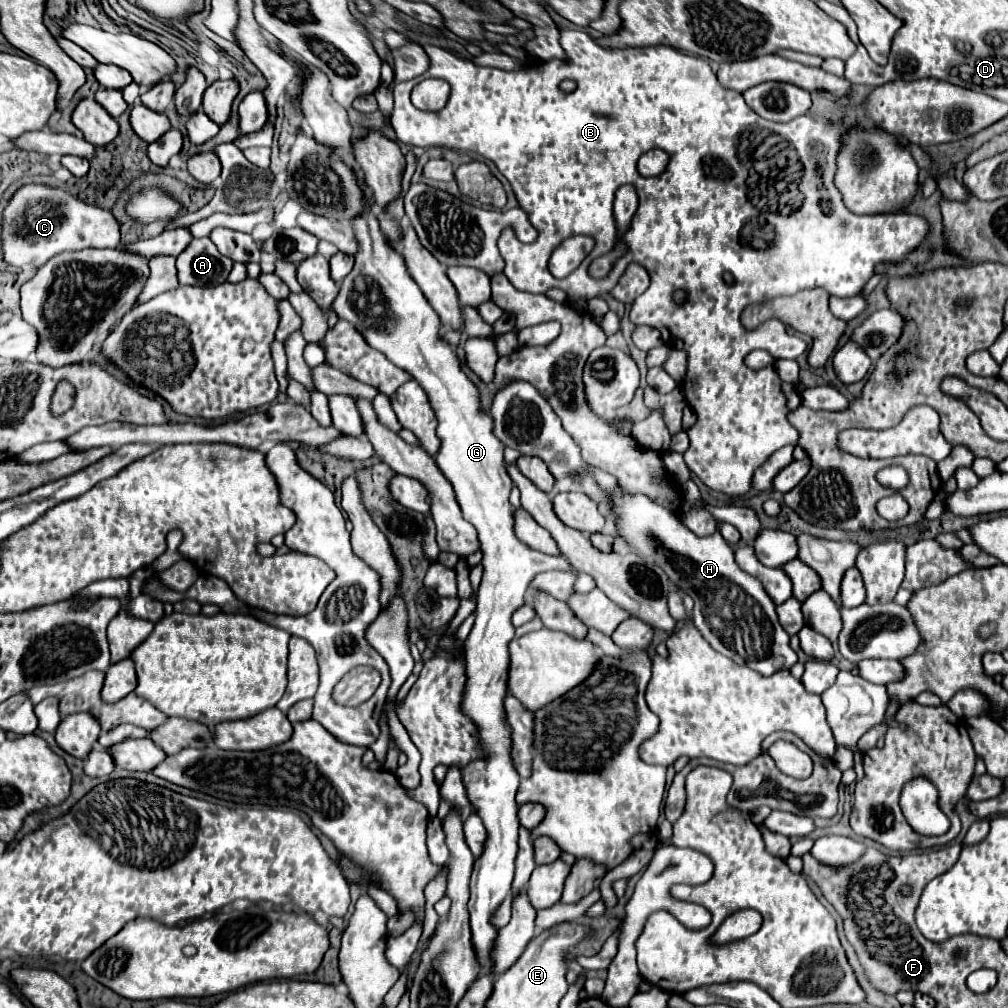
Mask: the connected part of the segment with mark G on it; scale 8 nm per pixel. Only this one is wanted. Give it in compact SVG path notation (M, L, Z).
M365 212L365 216L359 216L353 222L355 236L361 244L361 252L355 256L355 266L353 270L343 278L339 284L339 294L333 300L331 308L339 314L339 318L351 322L355 330L367 340L369 346L385 354L397 368L409 372L419 386L425 390L429 404L439 420L437 436L441 440L441 448L437 452L437 466L443 472L443 476L453 484L457 504L461 506L463 518L471 522L479 534L481 550L483 550L483 580L477 590L477 608L475 608L475 626L471 634L465 640L465 690L461 694L461 714L467 716L477 728L475 728L475 738L481 758L475 758L467 762L461 768L463 784L467 790L467 800L475 806L479 818L483 820L483 826L487 828L487 840L483 854L475 860L473 874L471 874L471 898L469 898L469 914L471 914L471 932L473 932L473 946L477 948L477 958L481 964L487 968L489 966L489 950L493 946L493 940L497 936L497 928L489 922L495 908L509 896L511 892L511 882L513 882L513 868L515 868L515 854L517 854L517 830L519 830L519 820L517 820L517 802L515 802L515 792L519 786L519 774L513 764L513 740L511 740L511 726L507 724L507 714L505 714L505 698L507 698L507 668L509 668L509 642L515 636L515 628L511 624L511 614L525 604L525 594L529 590L529 582L533 576L537 576L543 570L573 570L571 564L563 556L549 556L543 552L531 550L527 544L519 542L513 534L513 506L509 504L509 492L513 482L509 480L509 474L505 470L503 462L503 450L505 446L497 436L493 434L493 418L481 408L481 396L479 388L469 380L469 376L461 370L461 360L453 346L443 340L439 328L441 320L437 312L431 308L427 298L421 294L421 288L417 282L407 274L403 256L393 250L387 240L383 238L377 218L373 212Z

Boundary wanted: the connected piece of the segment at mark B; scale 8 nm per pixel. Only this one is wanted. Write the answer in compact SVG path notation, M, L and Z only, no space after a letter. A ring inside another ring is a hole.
M561 30L561 40L567 40L569 64L547 60L511 72L477 66L441 47L424 45L431 64L421 78L441 78L449 82L449 100L445 108L437 112L415 110L409 94L419 82L419 76L397 82L393 88L395 106L391 112L391 126L405 144L447 146L493 160L499 172L511 182L519 206L527 212L529 222L539 232L533 244L521 243L511 228L505 228L498 240L505 263L503 272L517 290L545 294L549 288L561 288L571 300L587 300L613 288L629 264L635 262L645 266L651 276L651 286L635 299L629 317L636 326L657 328L665 346L687 352L687 376L681 390L697 414L697 424L687 430L691 444L683 454L685 464L711 490L727 496L741 496L749 492L755 468L781 446L797 444L797 430L789 424L787 414L799 406L799 394L791 384L785 384L779 378L775 368L755 372L745 366L743 358L757 348L771 352L775 360L797 358L797 354L803 354L805 350L805 342L789 336L779 320L769 320L757 330L747 332L739 322L741 312L751 304L765 304L773 298L793 296L807 288L825 288L830 295L839 298L857 296L875 274L877 264L903 262L927 240L931 226L923 216L915 214L857 216L847 210L833 178L837 172L837 156L843 148L843 136L853 126L815 118L811 114L787 124L763 120L745 104L741 92L725 90L719 84L707 60L689 56L673 46L603 50L593 45L589 34L579 30ZM561 80L575 80L577 90L571 94L561 92ZM771 134L775 136L773 154L755 154ZM651 148L665 150L671 160L661 176L645 178L637 170L637 160ZM623 184L633 184L639 196L637 216L631 218L629 230L621 236L627 252L605 278L593 278L589 274L591 262L609 254L619 240L613 200L617 188ZM577 234L587 234L595 240L591 262L581 262L575 274L569 274L569 280L557 280L547 268L551 252L565 238ZM677 290L687 294L683 304L673 300L673 292Z

